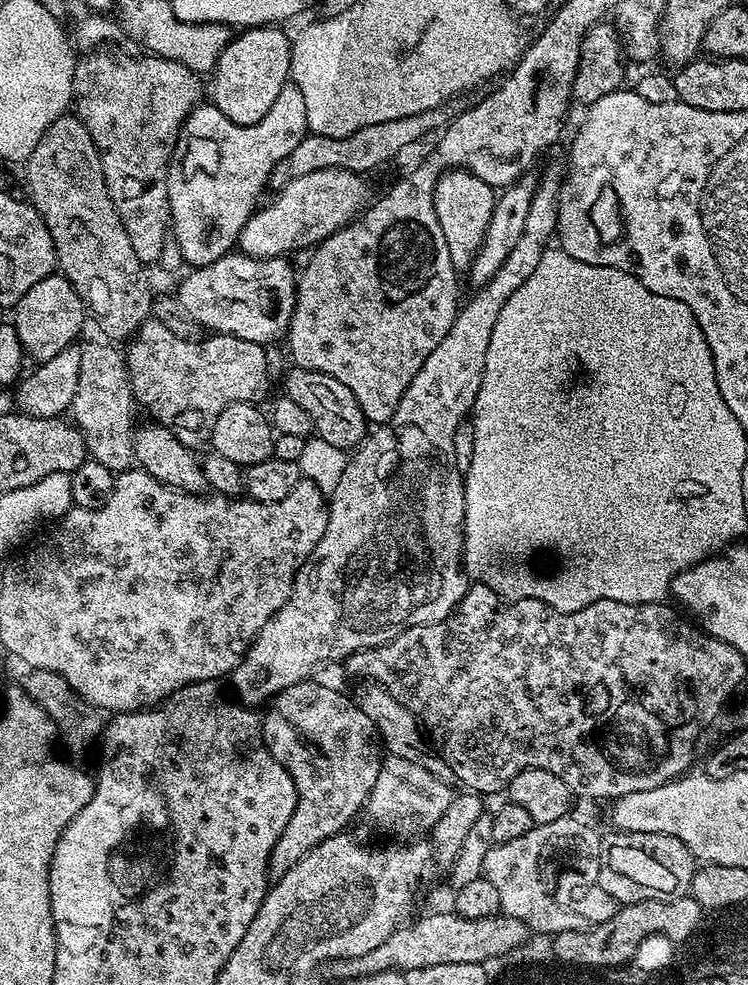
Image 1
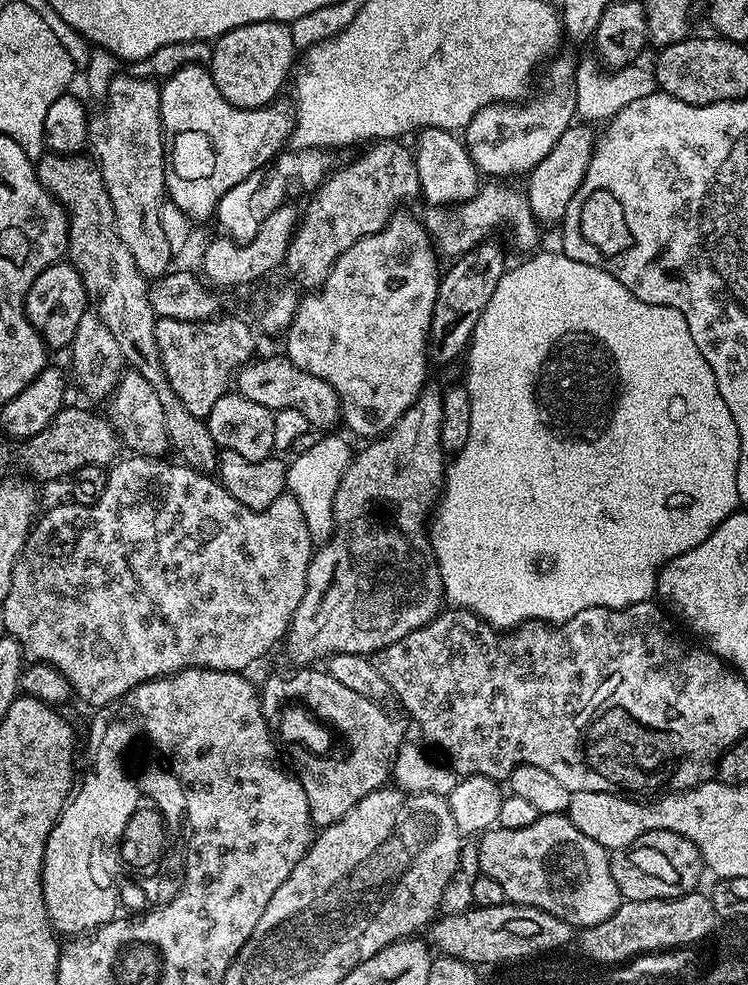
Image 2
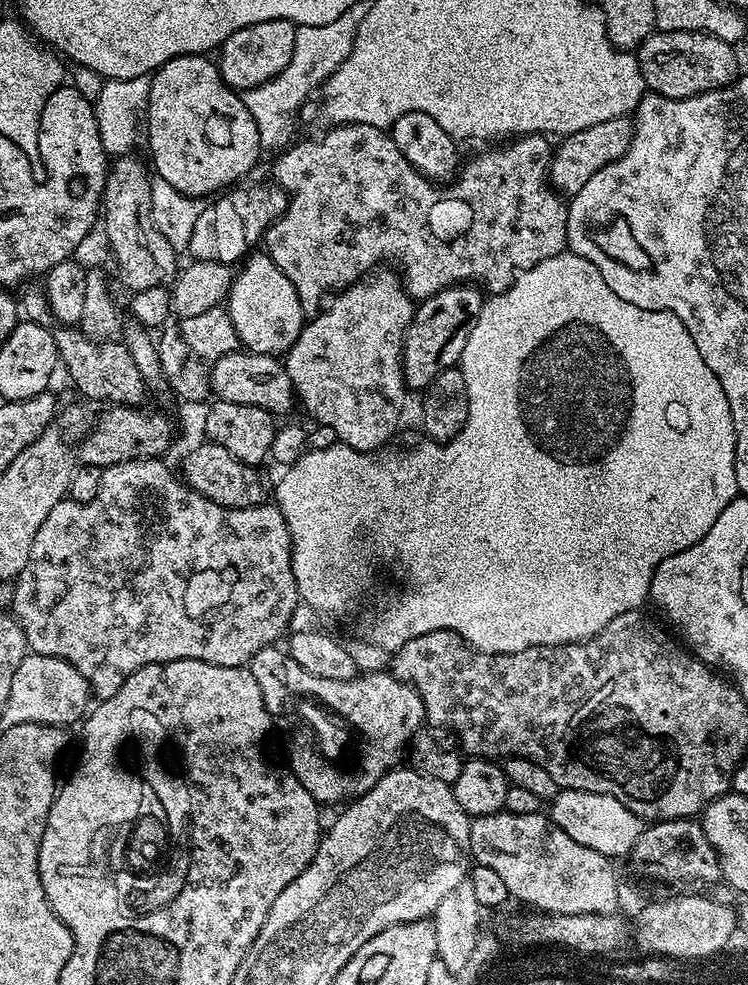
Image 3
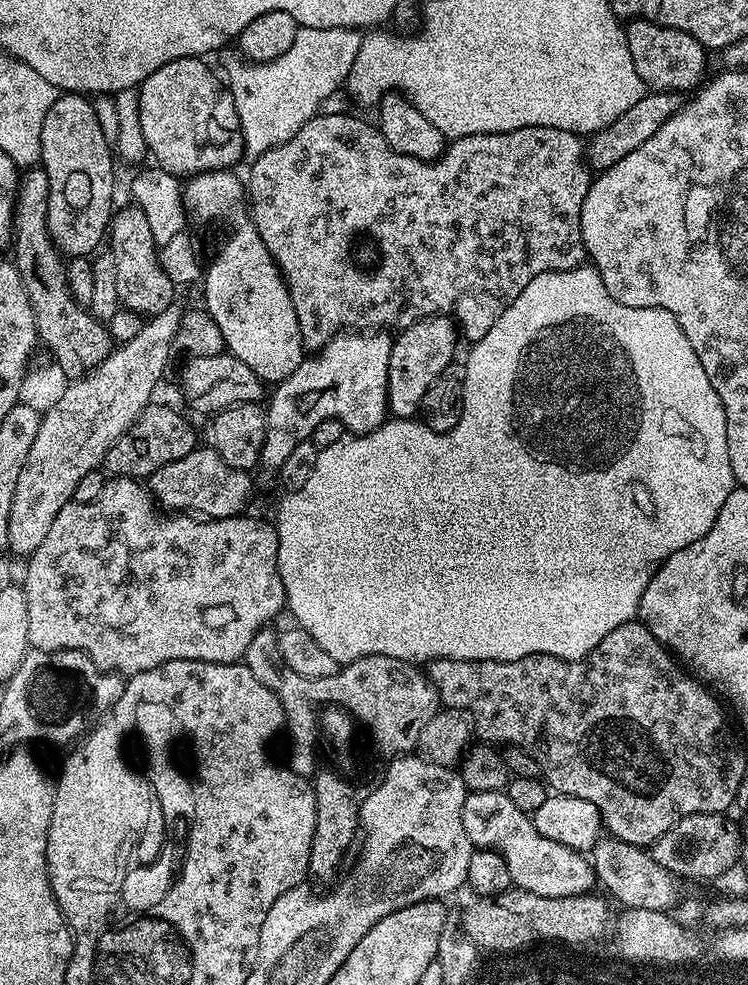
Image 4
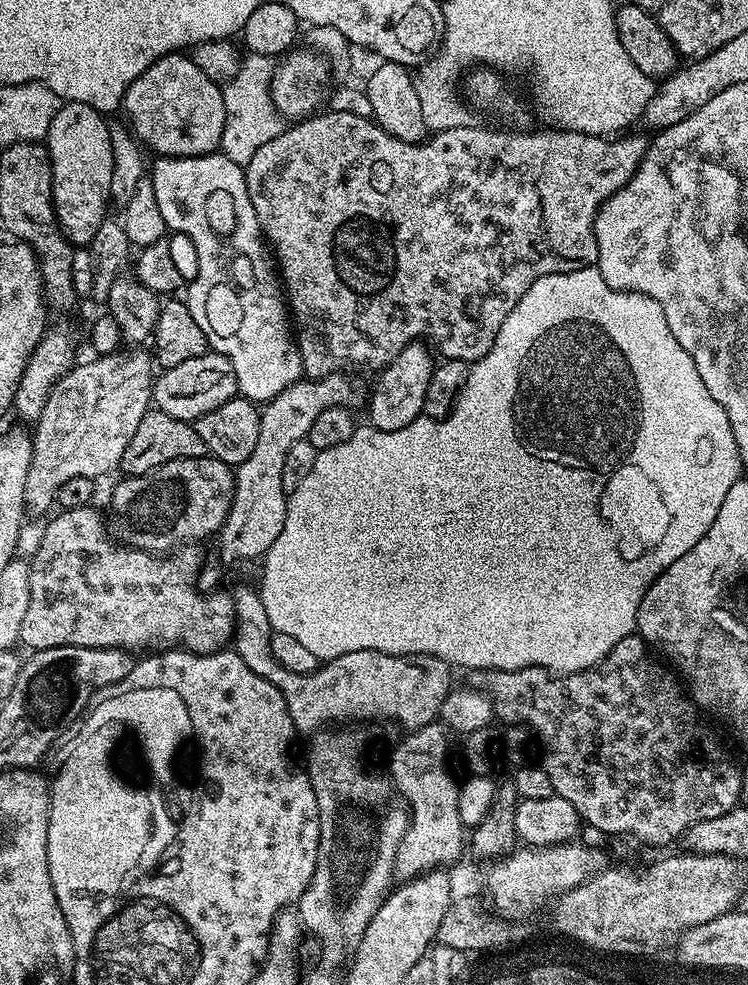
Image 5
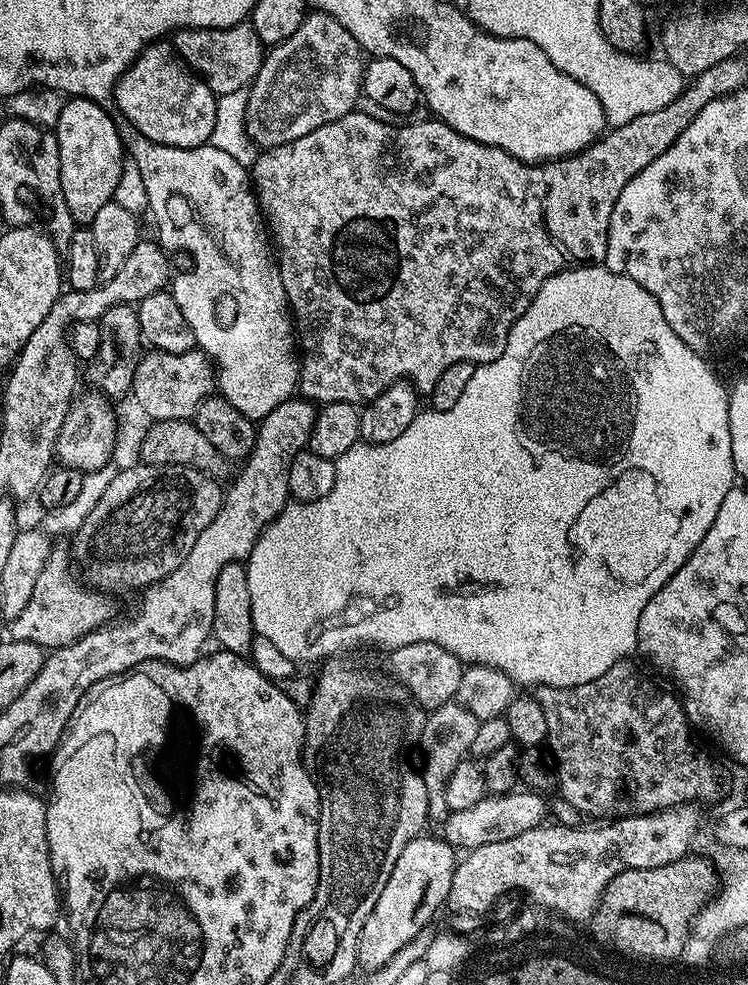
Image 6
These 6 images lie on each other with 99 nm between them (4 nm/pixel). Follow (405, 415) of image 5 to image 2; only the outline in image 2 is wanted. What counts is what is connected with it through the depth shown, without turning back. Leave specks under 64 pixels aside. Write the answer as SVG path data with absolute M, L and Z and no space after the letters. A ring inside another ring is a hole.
M489 238L483 244L474 246L468 252L455 257L452 264L440 277L438 298L434 302L434 312L428 331L428 355L433 361L448 364L458 356L463 357L469 344L472 343L474 326L478 326L478 318L482 318L482 310L486 310L486 302L497 288L502 274L506 271L504 252Z

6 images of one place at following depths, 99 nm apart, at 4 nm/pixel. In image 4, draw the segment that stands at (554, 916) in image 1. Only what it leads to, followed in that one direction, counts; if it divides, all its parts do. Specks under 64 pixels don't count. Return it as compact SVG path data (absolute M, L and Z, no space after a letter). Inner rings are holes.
M507 791L469 792L462 806L462 827L473 849L489 848L506 858L510 878L517 888L548 898L566 898L591 893L597 887L591 859L570 846L562 846L562 842L538 834L531 815L518 810L518 806L510 802Z

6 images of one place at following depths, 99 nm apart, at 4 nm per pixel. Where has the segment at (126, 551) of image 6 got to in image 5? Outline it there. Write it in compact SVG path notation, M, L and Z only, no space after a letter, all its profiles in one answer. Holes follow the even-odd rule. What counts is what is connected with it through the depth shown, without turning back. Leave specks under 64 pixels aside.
M207 454L171 460L141 476L124 476L112 492L119 539L129 548L167 554L207 536L215 537L224 525L235 490L233 469Z

